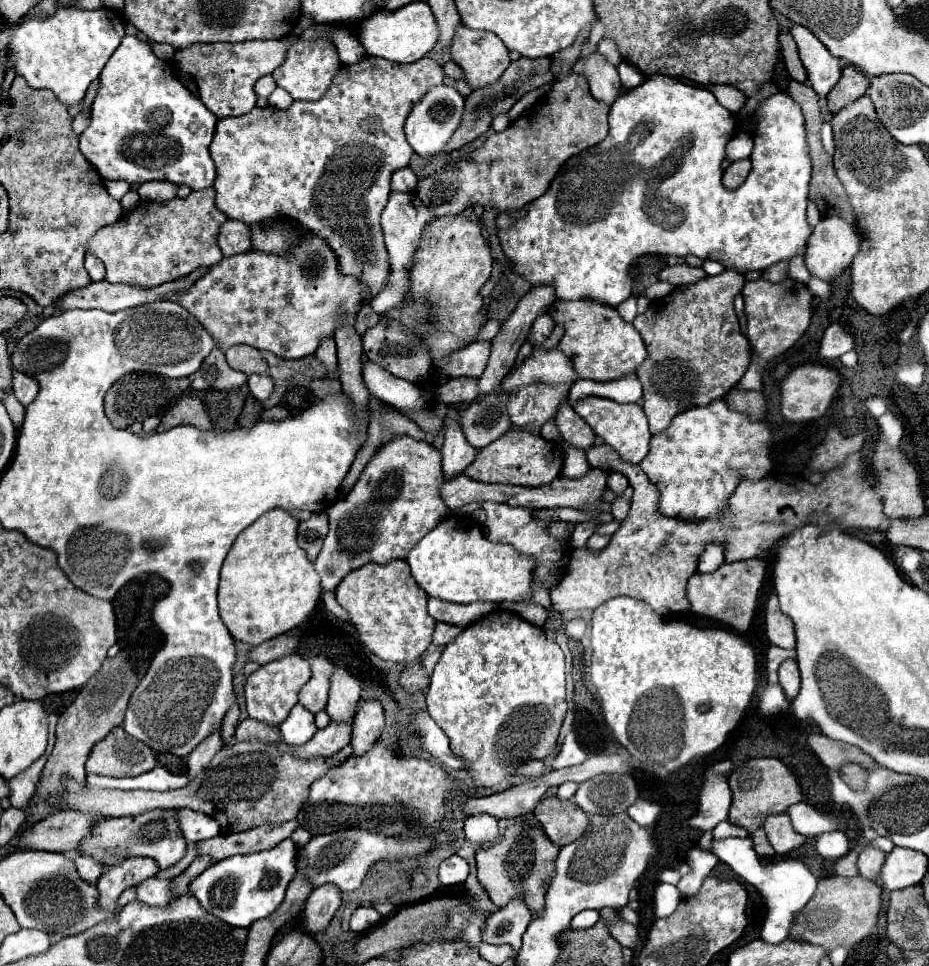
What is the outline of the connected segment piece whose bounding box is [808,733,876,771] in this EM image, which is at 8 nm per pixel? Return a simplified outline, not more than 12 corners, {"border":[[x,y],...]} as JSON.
{"border":[[808,735],[808,743],[828,769],[856,763],[866,771],[876,761],[854,745]]}

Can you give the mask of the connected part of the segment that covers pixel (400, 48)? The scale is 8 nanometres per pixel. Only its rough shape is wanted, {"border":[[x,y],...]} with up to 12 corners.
{"border":[[426,1],[362,23],[368,55],[414,63],[438,41]]}

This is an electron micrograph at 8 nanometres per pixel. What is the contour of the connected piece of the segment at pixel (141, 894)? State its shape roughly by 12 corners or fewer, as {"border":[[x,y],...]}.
{"border":[[156,875],[136,885],[138,901],[166,907],[174,899]]}

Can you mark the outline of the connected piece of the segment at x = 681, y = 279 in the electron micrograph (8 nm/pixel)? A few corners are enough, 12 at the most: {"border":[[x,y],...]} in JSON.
{"border":[[690,265],[664,267],[660,281],[690,285],[704,277],[700,267]]}

